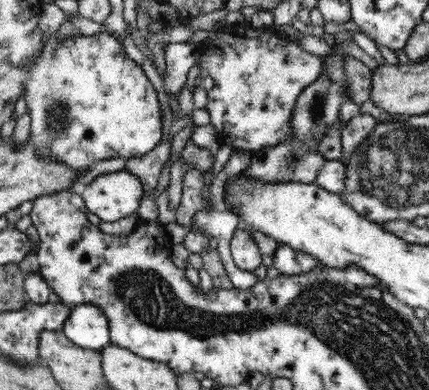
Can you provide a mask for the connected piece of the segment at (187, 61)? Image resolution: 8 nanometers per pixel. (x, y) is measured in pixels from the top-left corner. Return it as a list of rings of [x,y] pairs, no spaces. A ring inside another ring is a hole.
[[[168,44],[168,48],[164,48],[166,62],[163,82],[167,95],[178,97],[180,89],[186,84],[188,70],[200,58],[200,45],[197,44]]]

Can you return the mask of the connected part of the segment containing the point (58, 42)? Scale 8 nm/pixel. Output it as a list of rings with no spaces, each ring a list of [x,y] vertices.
[[[41,32],[37,39],[33,40],[33,60],[30,62],[30,70],[26,72],[26,85],[23,88],[25,93],[25,100],[27,100],[27,110],[30,113],[30,134],[32,134],[32,142],[36,144],[36,150],[40,154],[44,154],[46,159],[56,159],[60,163],[68,165],[68,167],[74,169],[74,171],[87,172],[98,160],[106,160],[108,158],[116,158],[121,156],[124,158],[138,158],[148,154],[156,145],[160,142],[162,138],[161,131],[161,118],[160,118],[160,105],[158,102],[158,96],[156,95],[156,90],[150,80],[144,75],[142,67],[136,65],[134,61],[128,59],[128,55],[124,53],[124,46],[116,40],[116,37],[109,35],[108,33],[96,33],[93,36],[85,36],[80,34],[80,36],[74,36],[74,38],[59,38],[57,33],[54,32],[49,40],[42,44]]]

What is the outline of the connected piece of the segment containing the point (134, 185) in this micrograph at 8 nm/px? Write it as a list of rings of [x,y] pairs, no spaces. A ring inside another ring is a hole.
[[[127,170],[98,175],[81,193],[85,207],[104,222],[136,213],[146,196],[142,181]]]

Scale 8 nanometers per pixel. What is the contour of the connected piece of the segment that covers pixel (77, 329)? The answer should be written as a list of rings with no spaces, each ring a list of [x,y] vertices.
[[[92,304],[71,306],[62,330],[80,348],[100,351],[111,344],[108,319],[101,308]]]

